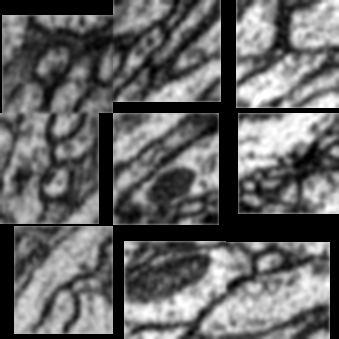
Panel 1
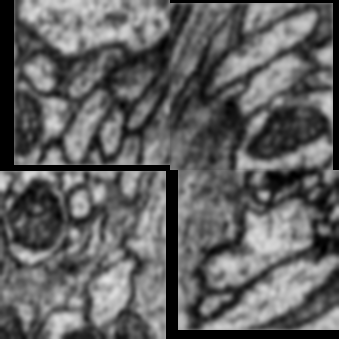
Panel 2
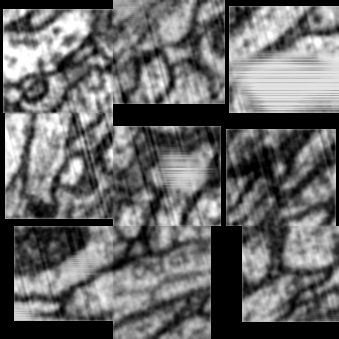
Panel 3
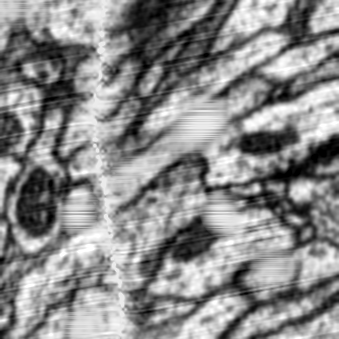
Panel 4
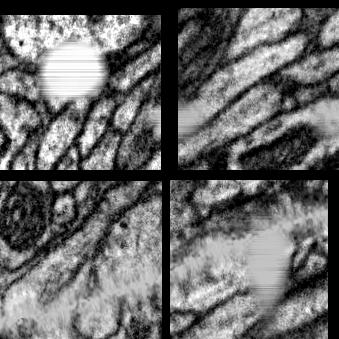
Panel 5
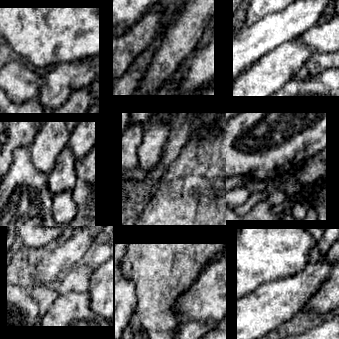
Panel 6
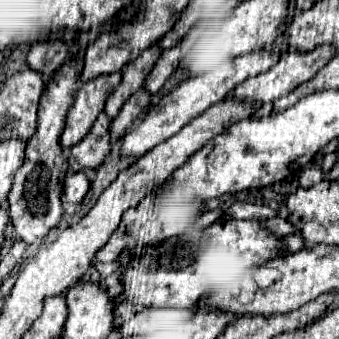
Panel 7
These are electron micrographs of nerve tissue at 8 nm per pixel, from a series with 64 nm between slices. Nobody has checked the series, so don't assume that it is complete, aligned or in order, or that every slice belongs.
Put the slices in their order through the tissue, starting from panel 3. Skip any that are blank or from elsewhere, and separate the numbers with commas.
3, 1, 7, 4, 5, 6, 2

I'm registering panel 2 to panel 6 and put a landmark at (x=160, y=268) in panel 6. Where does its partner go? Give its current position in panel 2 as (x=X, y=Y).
(x=155, y=252)

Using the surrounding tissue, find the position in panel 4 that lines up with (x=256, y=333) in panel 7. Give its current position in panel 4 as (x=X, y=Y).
(x=257, y=326)

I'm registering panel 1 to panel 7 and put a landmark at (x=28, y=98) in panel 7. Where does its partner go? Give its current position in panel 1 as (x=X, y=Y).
(x=30, y=112)

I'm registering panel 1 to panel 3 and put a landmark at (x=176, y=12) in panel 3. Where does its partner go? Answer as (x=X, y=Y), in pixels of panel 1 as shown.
(x=77, y=243)

